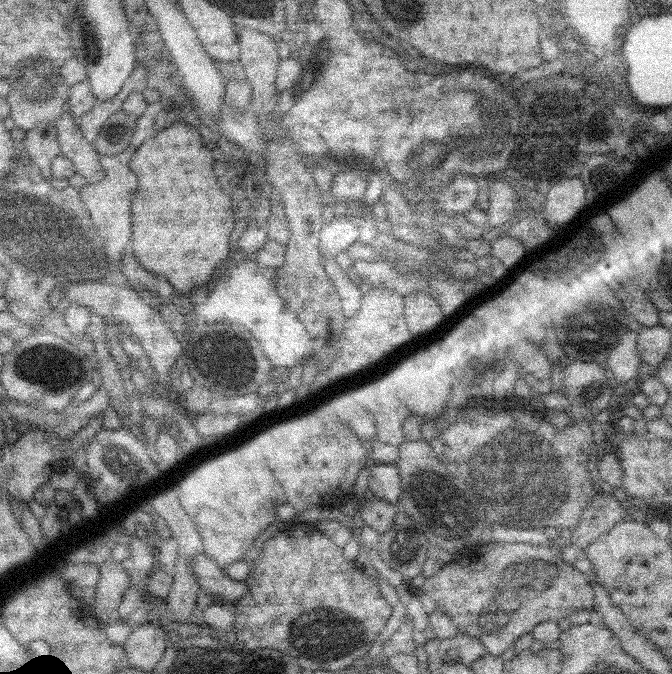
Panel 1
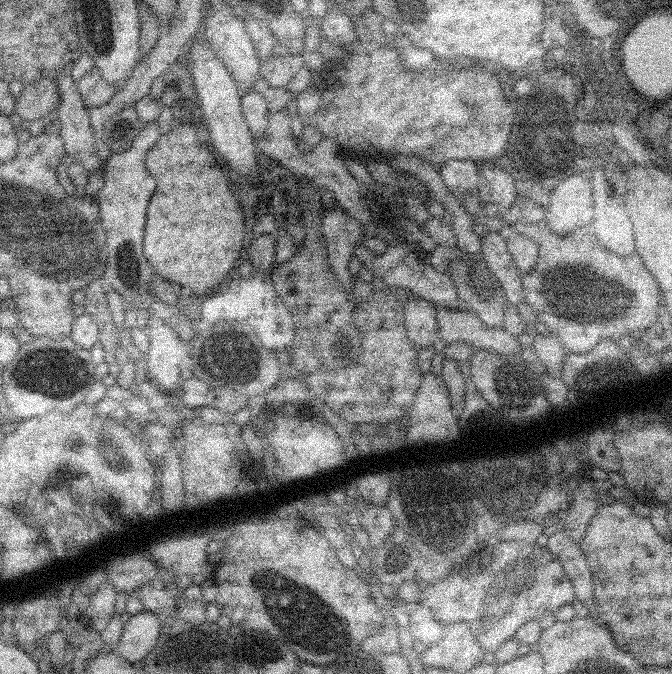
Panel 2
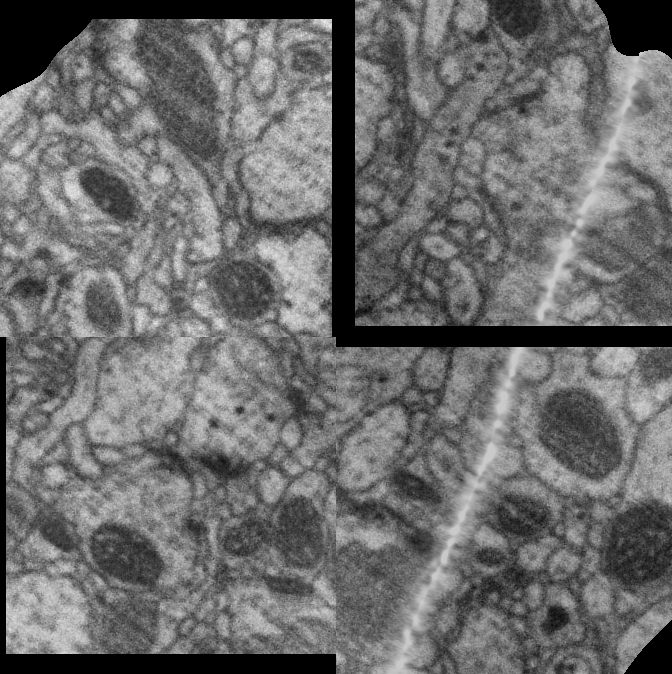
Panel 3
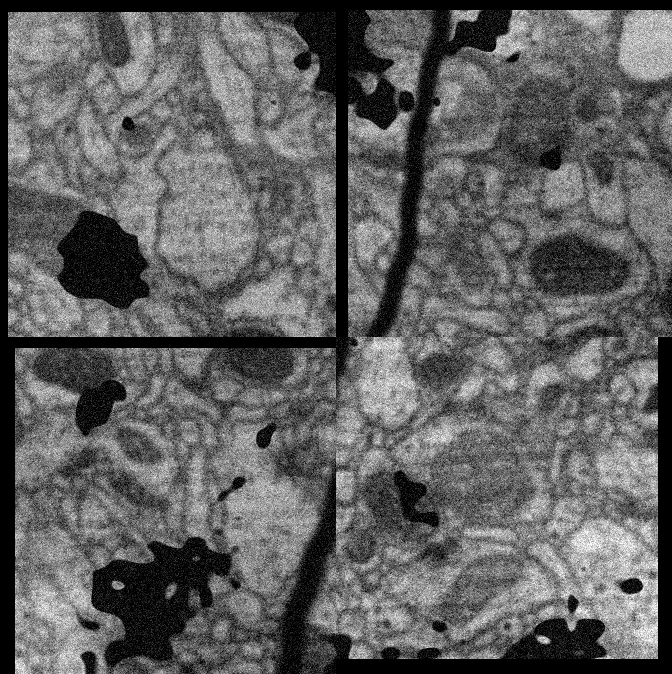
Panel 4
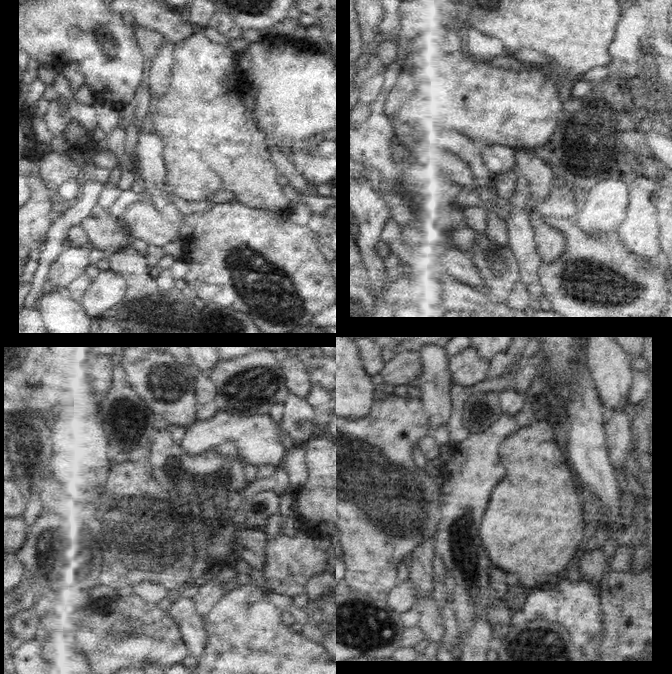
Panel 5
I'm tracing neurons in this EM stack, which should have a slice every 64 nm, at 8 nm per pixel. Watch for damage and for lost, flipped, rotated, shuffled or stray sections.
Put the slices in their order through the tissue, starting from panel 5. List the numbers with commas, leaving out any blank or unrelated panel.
5, 2, 4, 1, 3

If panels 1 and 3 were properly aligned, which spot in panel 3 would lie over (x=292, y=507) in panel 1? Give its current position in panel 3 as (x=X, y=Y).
(x=181, y=442)

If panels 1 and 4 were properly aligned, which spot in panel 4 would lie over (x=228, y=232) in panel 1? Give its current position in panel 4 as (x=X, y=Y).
(x=254, y=233)

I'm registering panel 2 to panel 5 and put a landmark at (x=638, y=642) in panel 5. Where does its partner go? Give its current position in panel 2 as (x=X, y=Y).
(x=323, y=330)

